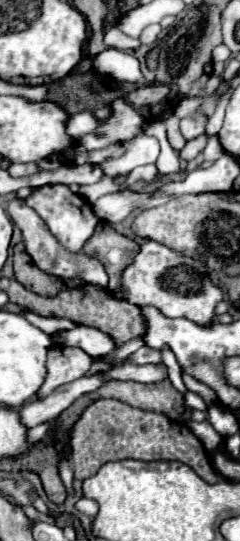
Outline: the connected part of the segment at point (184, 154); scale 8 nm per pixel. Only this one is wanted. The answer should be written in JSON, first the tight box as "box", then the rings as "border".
{"box":[180,136,208,162],"border":[[[202,136],[202,138],[194,138],[194,140],[190,140],[182,150],[180,150],[180,158],[182,160],[186,160],[186,162],[190,162],[190,160],[194,160],[202,150],[204,150],[204,146],[206,146],[206,142],[208,142],[208,138],[206,136]]]}

